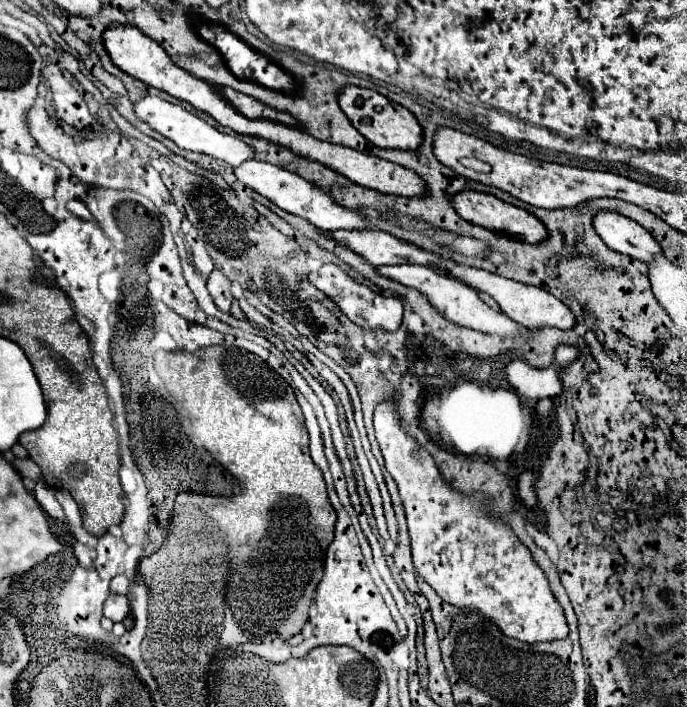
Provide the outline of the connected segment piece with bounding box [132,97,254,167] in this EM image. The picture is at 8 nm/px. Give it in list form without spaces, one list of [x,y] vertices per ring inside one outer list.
[[[144,97],[144,99],[136,101],[132,107],[134,107],[134,113],[136,113],[138,119],[142,119],[144,123],[148,123],[148,125],[150,125],[154,131],[158,131],[160,135],[164,135],[164,137],[168,137],[170,141],[174,141],[180,149],[210,155],[210,157],[214,157],[214,159],[226,161],[226,163],[232,165],[232,167],[238,167],[242,161],[248,161],[248,159],[252,159],[252,155],[254,155],[254,149],[250,149],[242,139],[214,129],[214,127],[208,125],[204,119],[196,117],[194,113],[186,111],[184,107],[172,105],[172,103],[168,103],[168,101],[160,99],[160,97]]]

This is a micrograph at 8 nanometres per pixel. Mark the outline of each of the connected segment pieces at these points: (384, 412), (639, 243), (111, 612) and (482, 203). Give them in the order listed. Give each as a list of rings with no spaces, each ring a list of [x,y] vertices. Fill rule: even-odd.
[[[386,403],[378,405],[374,411],[374,429],[376,429],[376,441],[380,445],[386,469],[394,477],[400,489],[400,497],[402,497],[402,505],[408,521],[408,535],[412,539],[412,561],[418,575],[444,601],[458,607],[474,607],[494,625],[498,625],[502,633],[506,633],[508,637],[514,637],[526,643],[564,639],[568,635],[568,625],[566,625],[562,607],[558,605],[558,601],[554,599],[548,587],[546,575],[532,561],[530,551],[516,539],[516,535],[502,521],[494,521],[482,511],[484,497],[478,493],[470,497],[456,493],[442,479],[442,475],[434,465],[434,459],[416,443],[414,437],[406,435],[406,431],[400,427],[396,407],[390,407]]]
[[[600,211],[598,217],[594,217],[594,229],[610,249],[642,263],[650,263],[650,257],[662,253],[658,241],[642,225],[620,213]]]
[[[110,595],[104,603],[104,615],[112,621],[124,621],[128,611],[130,607],[128,607],[126,595]]]
[[[462,191],[454,197],[454,203],[452,207],[456,209],[456,213],[460,213],[462,219],[474,223],[474,225],[480,225],[480,227],[486,227],[494,233],[502,233],[502,235],[508,235],[512,239],[518,239],[522,243],[530,243],[530,245],[538,245],[542,241],[548,239],[548,231],[546,227],[540,223],[538,217],[534,217],[532,213],[520,209],[520,207],[514,207],[510,203],[504,203],[500,199],[496,199],[494,195],[486,195],[486,193],[478,193],[478,191]]]

